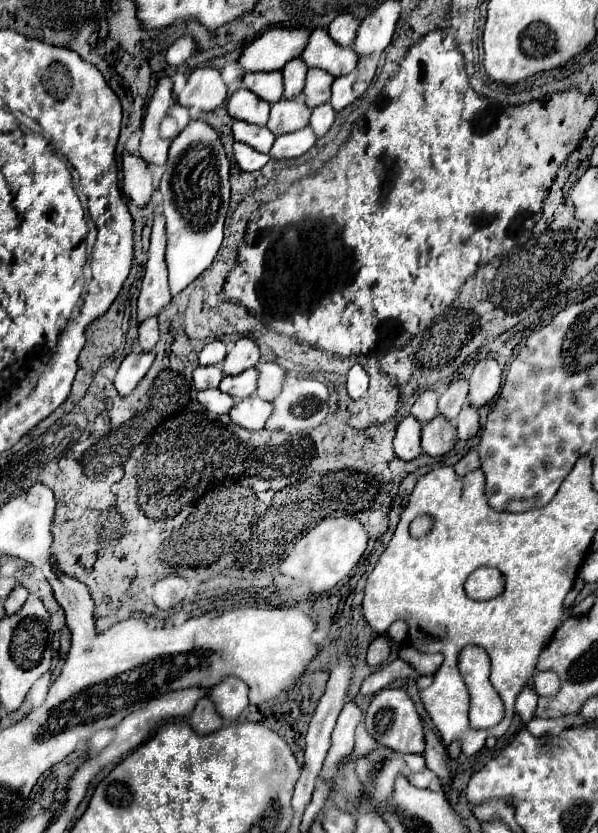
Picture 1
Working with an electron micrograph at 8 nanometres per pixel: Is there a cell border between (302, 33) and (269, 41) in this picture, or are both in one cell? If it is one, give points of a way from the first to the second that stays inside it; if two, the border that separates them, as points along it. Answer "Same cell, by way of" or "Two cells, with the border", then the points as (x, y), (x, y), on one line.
Same cell, by way of (284, 50)

